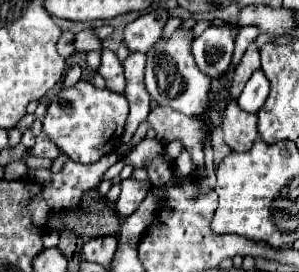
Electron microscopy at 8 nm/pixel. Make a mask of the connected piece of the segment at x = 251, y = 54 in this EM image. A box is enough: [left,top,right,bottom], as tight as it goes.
[231,43,259,97]

